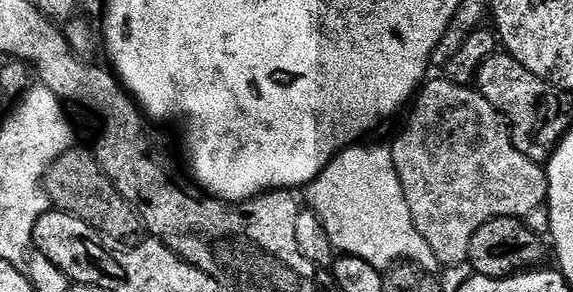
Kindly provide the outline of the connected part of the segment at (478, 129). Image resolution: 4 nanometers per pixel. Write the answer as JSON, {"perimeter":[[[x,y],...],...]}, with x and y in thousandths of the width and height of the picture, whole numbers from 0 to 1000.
{"perimeter":[[[773,264],[749,267],[724,329],[710,394],[698,466],[681,490],[688,579],[702,620],[716,743],[770,908],[815,904],[820,825],[848,757],[869,743],[921,743],[914,736],[951,705],[956,675],[951,575],[904,524],[885,432],[829,295],[808,298]]]}

